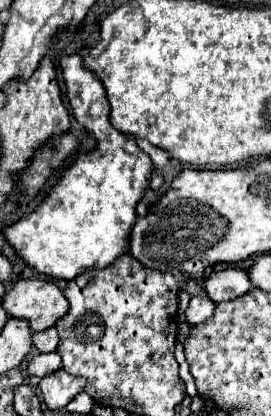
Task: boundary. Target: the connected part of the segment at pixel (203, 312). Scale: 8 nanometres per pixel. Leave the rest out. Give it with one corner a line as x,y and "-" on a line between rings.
197,295
197,297
191,297
191,303
185,311
185,317
191,325
197,325
197,323
211,319
213,313
215,313
215,303
205,295

